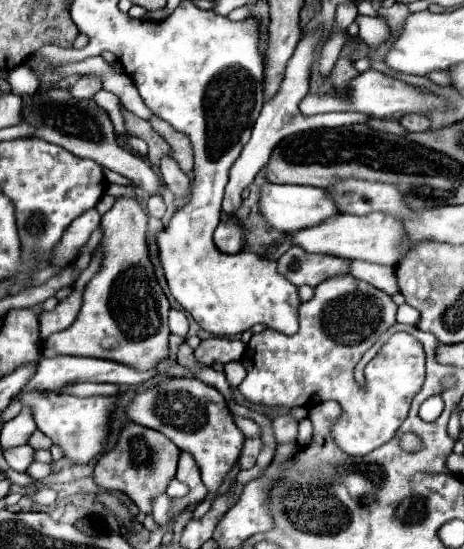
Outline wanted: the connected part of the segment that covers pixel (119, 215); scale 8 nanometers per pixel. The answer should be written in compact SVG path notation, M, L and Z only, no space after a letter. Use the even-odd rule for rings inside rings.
M118 198L112 210L102 216L102 240L98 244L100 270L86 284L76 322L44 340L44 358L60 355L106 358L148 370L168 356L170 304L156 282L146 232L148 216L132 198Z

